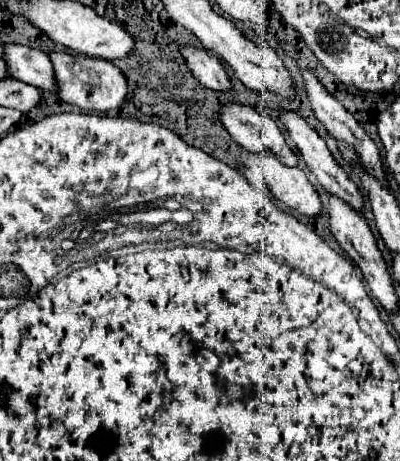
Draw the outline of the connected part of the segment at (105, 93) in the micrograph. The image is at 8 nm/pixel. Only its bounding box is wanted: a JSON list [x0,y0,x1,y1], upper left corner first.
[50,53,126,111]

